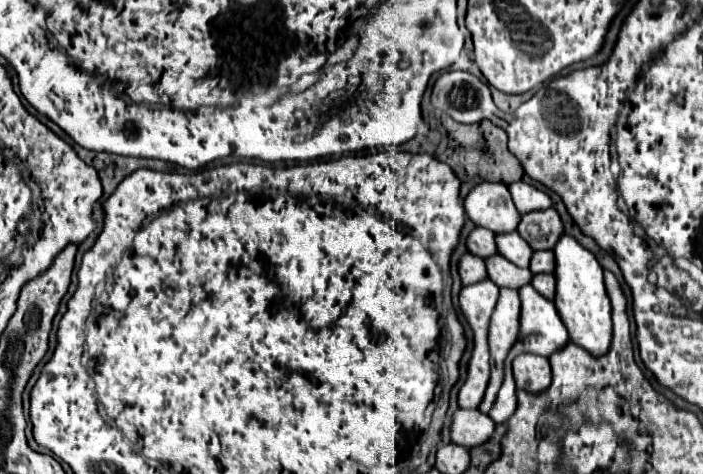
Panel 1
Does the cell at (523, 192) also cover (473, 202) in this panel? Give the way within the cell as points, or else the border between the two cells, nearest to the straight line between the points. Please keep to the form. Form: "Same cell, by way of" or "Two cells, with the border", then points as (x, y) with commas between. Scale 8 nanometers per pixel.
Two cells, with the border (508, 186), (515, 207), (522, 216)

